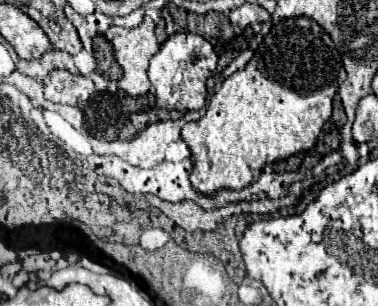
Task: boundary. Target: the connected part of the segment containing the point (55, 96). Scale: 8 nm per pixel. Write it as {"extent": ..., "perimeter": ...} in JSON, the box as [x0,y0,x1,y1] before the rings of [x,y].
{"extent":[44,70,94,106],"perimeter":[[[52,70],[44,78],[44,96],[50,102],[78,106],[86,102],[94,92],[92,80],[82,74],[70,74],[68,70]]]}

